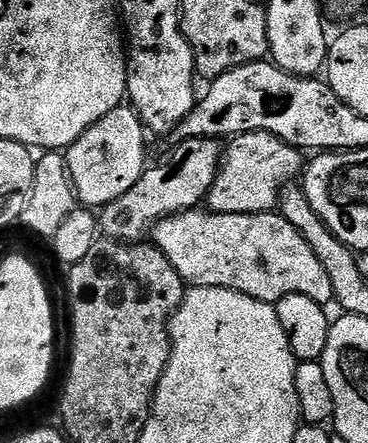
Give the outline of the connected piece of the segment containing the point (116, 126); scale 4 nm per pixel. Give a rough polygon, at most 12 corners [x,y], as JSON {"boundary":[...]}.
{"boundary":[[133,107],[100,117],[71,147],[77,202],[101,209],[148,166]]}

